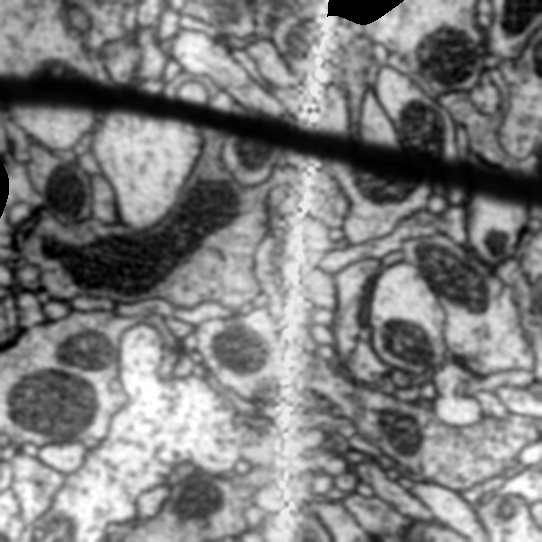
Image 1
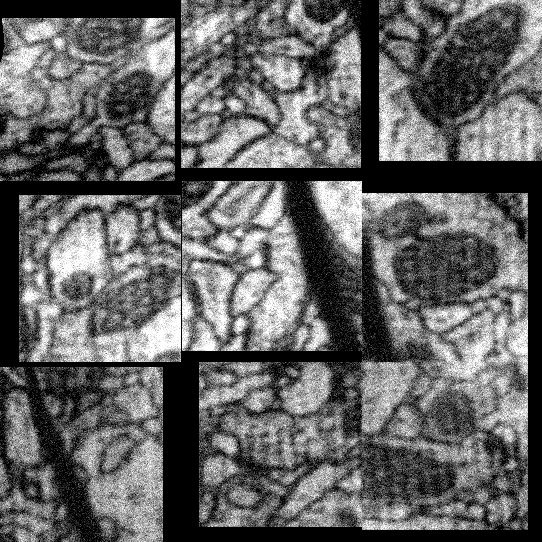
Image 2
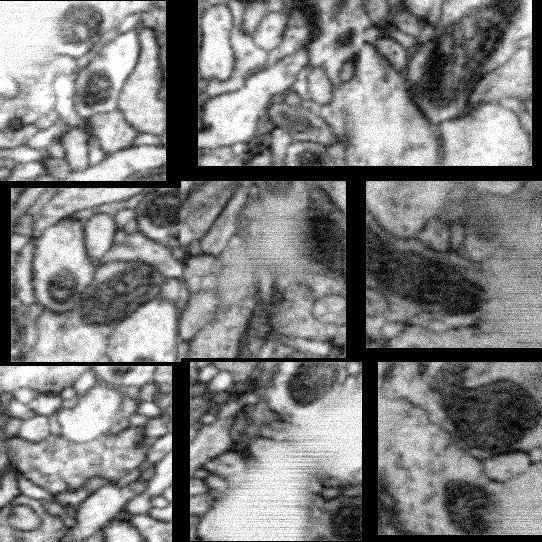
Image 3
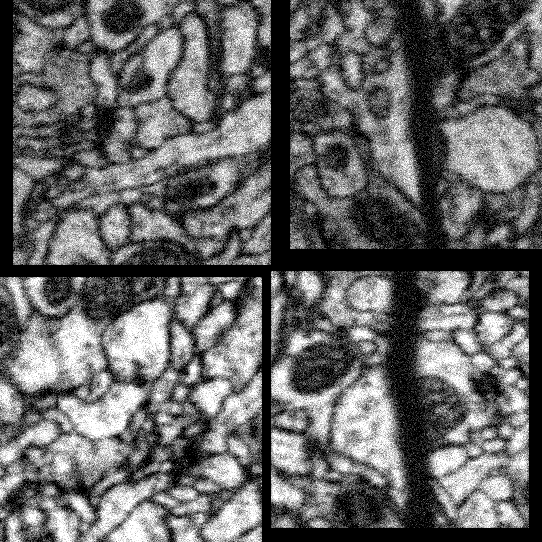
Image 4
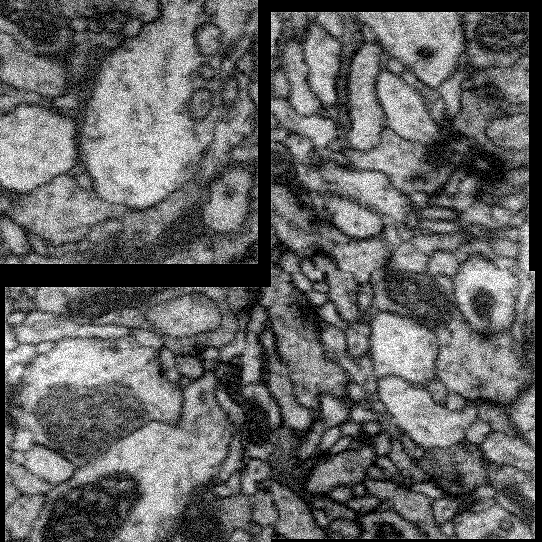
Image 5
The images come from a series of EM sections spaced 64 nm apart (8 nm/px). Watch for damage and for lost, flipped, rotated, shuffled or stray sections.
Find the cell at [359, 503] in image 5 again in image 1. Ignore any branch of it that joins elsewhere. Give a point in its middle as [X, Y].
[348, 483]

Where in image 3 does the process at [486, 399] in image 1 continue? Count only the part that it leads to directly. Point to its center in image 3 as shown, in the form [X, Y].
[34, 430]

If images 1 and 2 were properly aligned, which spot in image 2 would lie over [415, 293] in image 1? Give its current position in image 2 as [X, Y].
[166, 322]

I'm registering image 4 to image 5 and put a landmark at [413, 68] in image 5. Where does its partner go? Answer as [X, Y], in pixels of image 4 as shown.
[141, 32]

